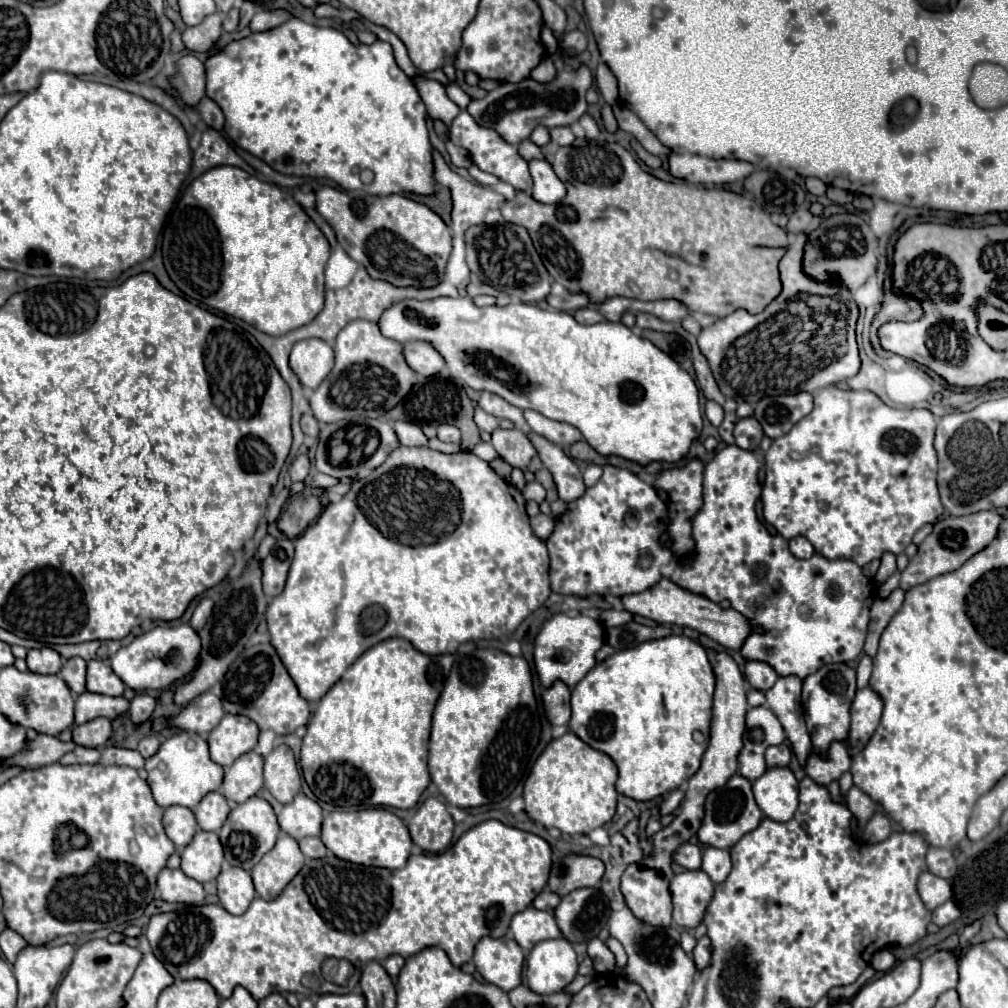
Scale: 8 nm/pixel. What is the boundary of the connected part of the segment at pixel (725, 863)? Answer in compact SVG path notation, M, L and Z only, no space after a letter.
M708 846L706 852L702 854L702 870L710 876L712 882L718 884L720 880L726 880L730 868L732 868L732 864L730 864L730 852L728 850Z

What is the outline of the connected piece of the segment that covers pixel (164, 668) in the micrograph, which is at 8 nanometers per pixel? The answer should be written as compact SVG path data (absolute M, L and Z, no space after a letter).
M190 624L180 626L156 626L154 630L136 636L128 646L122 646L112 658L112 670L124 680L124 684L132 690L160 690L180 680L196 668L196 656L200 652L200 638L192 630Z

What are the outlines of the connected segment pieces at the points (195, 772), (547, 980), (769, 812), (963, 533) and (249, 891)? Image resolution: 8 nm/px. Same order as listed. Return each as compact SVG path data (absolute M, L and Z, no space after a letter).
M178 732L164 738L158 752L146 760L146 770L154 800L162 808L174 804L194 808L208 792L220 790L224 778L224 768L210 760L208 742L196 732Z
M564 938L544 940L528 954L526 980L536 994L564 990L578 976L578 960L572 944Z
M786 766L766 768L766 772L752 782L752 792L760 810L772 820L790 820L798 808L798 780Z
M982 510L982 512L976 512L976 514L968 514L968 516L958 516L958 518L956 516L946 516L946 518L938 520L934 524L934 530L918 546L916 556L910 558L910 564L902 572L900 588L910 590L918 584L924 584L924 582L940 576L940 574L946 574L946 572L952 572L956 568L960 568L968 558L972 558L976 552L984 550L996 538L1000 520L1002 518L992 510Z
M236 866L224 868L216 882L218 882L220 904L230 914L244 914L246 908L250 906L250 902L256 898L252 878L242 868L236 868Z

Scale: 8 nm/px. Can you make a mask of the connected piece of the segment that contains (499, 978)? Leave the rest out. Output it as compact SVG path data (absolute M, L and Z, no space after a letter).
M486 936L476 944L472 960L482 978L496 984L504 992L510 992L512 988L522 984L524 952L512 938Z

